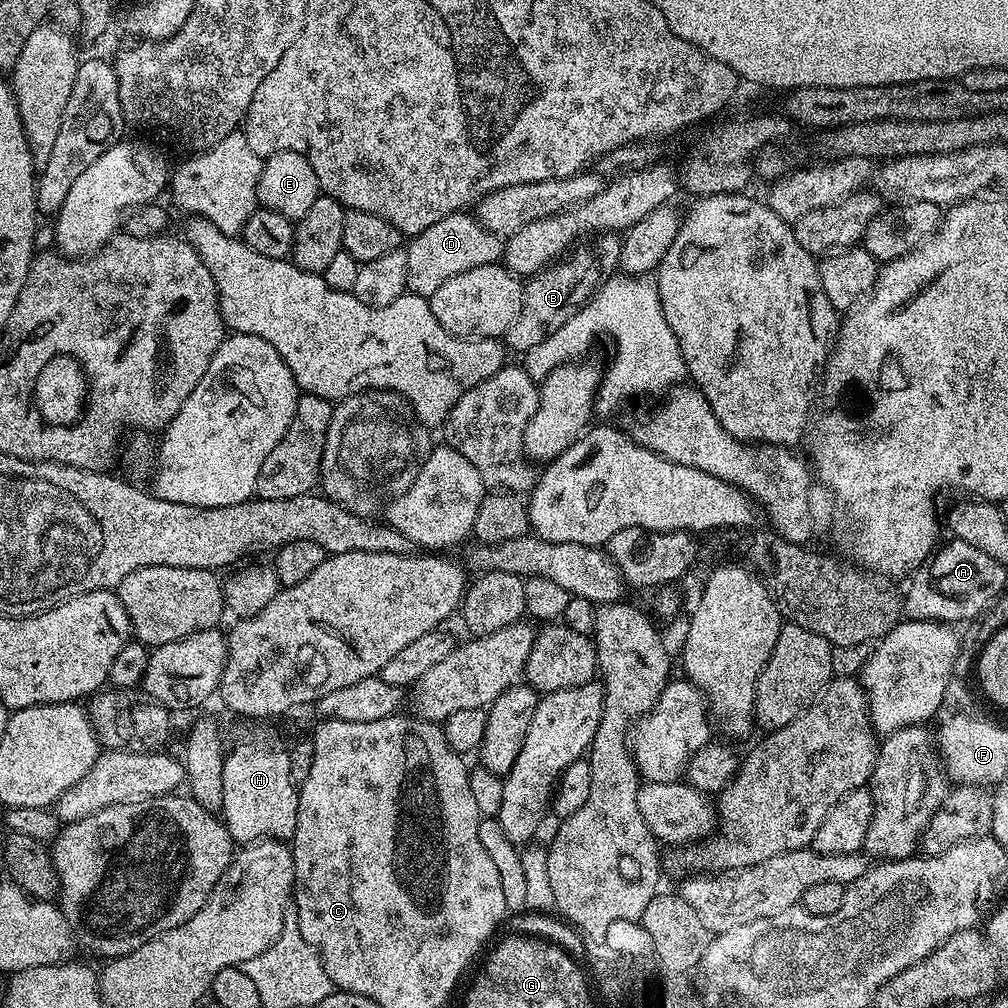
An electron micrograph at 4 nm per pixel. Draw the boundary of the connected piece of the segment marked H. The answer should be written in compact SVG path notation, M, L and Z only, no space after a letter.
M244 740L227 749L222 766L222 823L228 827L237 845L247 846L254 840L291 841L298 818L298 786L290 778L289 749L276 740Z

